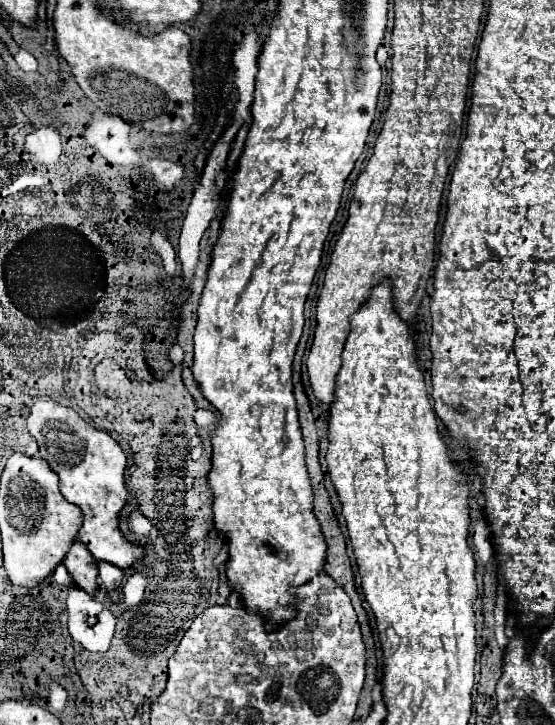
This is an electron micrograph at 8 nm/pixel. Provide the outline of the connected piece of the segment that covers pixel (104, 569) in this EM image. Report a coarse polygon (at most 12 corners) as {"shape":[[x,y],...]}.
{"shape":[[98,562],[102,586],[118,602],[124,572]]}

